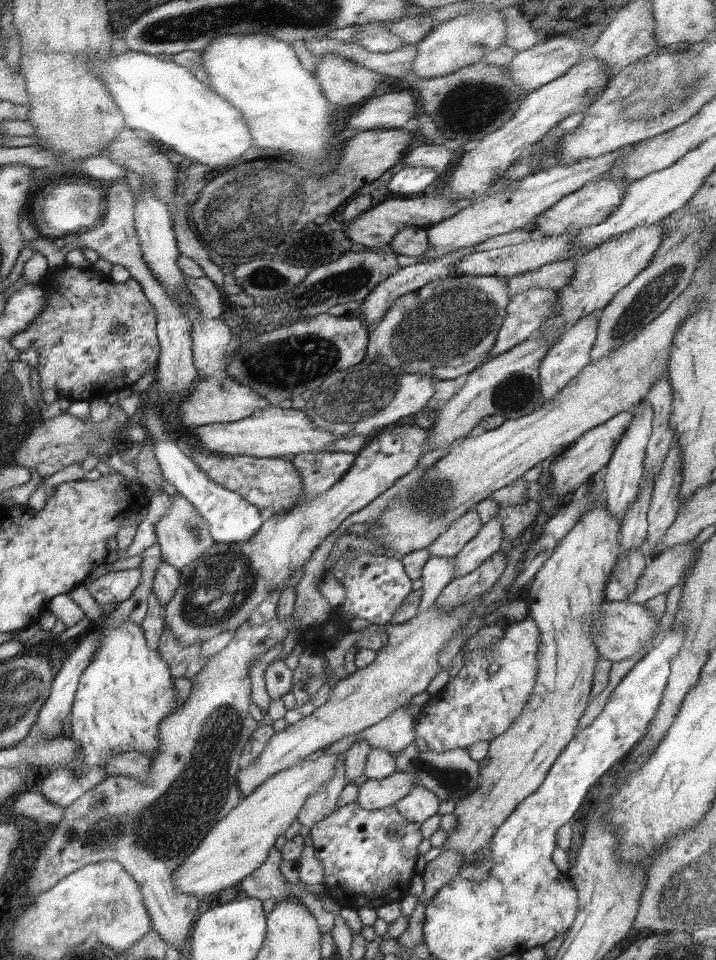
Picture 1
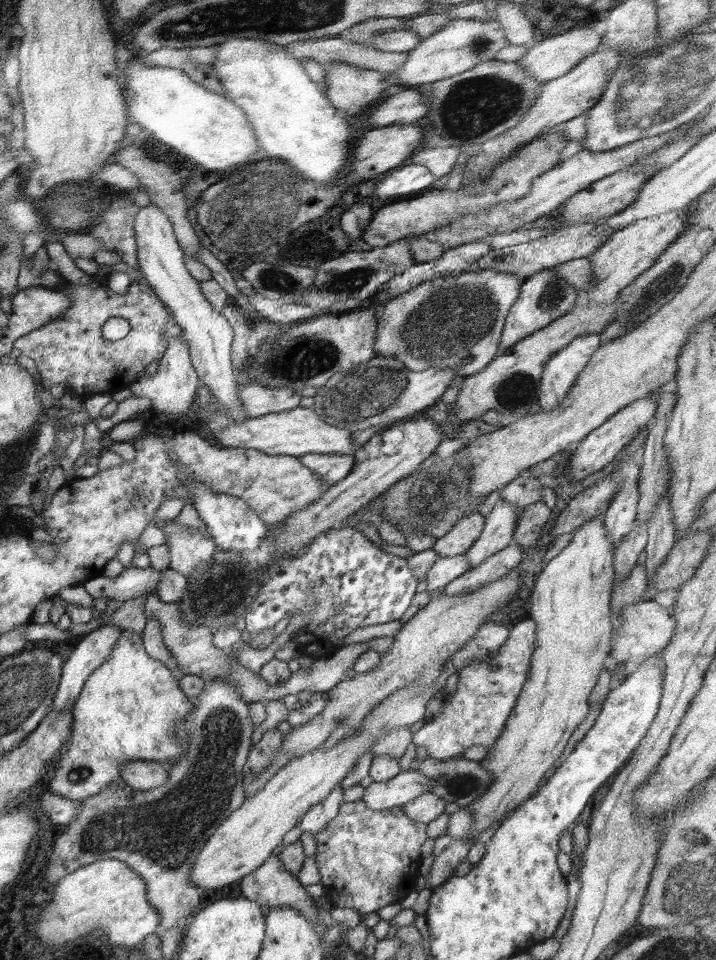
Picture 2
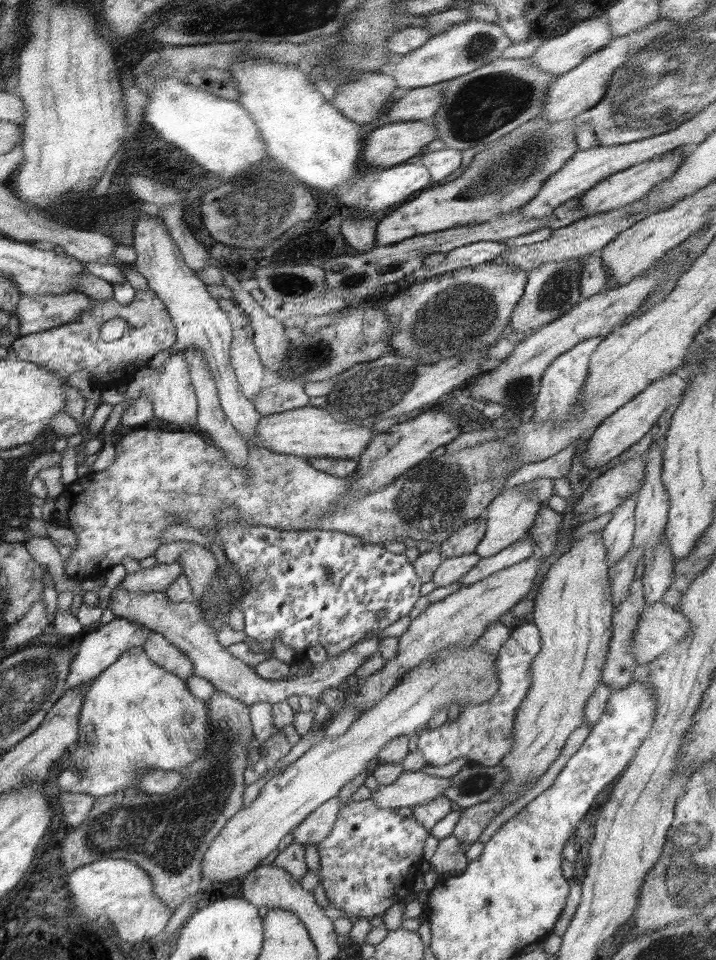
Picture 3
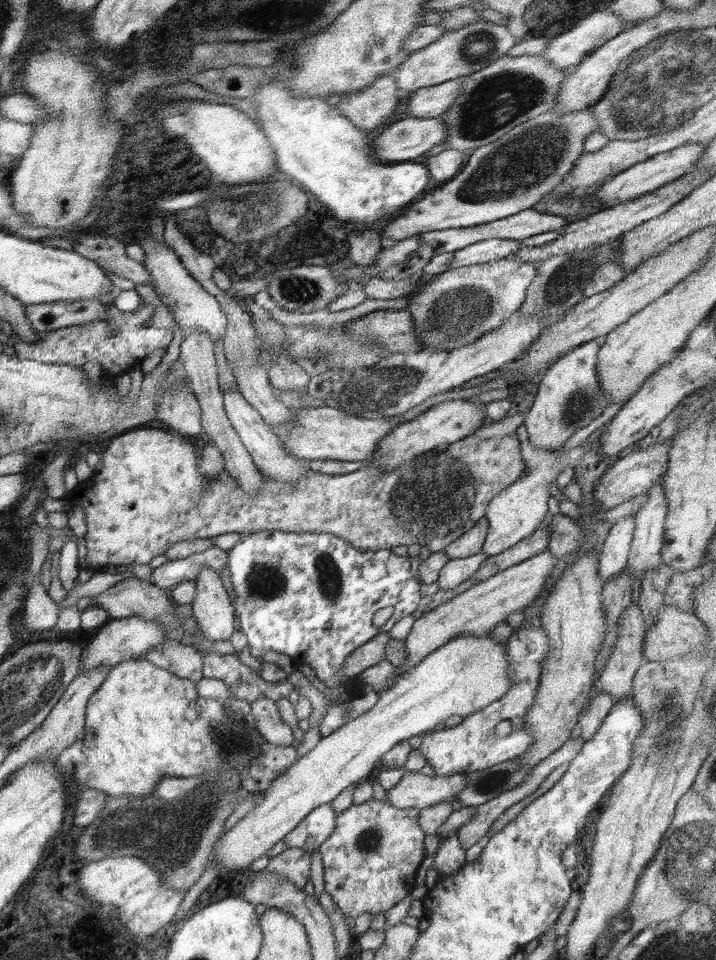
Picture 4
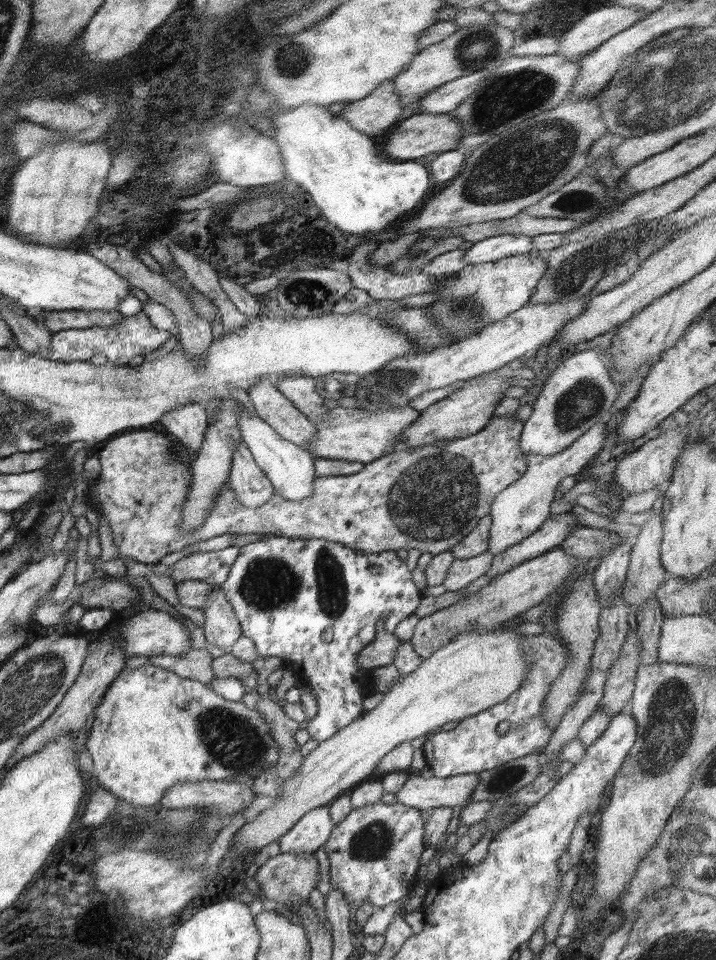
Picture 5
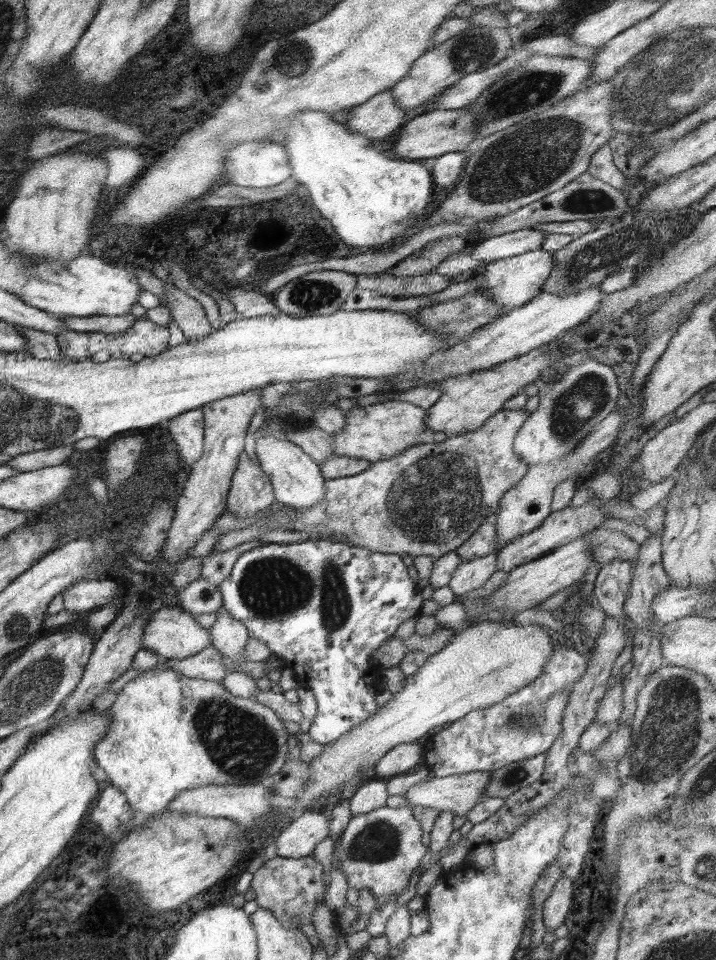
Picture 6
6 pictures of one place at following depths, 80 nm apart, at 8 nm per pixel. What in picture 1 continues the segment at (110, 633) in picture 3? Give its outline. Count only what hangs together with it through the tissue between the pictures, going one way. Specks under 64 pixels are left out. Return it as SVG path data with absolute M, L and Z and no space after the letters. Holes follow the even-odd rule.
M89 633L81 639L78 647L66 658L56 673L51 693L48 695L39 717L36 718L35 728L43 734L63 736L67 733L65 720L71 713L71 706L75 702L80 675L85 671L95 648L99 634Z

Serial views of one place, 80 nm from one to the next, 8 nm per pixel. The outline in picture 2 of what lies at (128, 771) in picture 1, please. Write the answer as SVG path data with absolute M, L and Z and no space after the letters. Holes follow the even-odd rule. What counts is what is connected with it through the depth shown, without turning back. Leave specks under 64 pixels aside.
M149 760L125 762L119 771L126 783L143 791L163 785L168 778L168 769L169 765Z

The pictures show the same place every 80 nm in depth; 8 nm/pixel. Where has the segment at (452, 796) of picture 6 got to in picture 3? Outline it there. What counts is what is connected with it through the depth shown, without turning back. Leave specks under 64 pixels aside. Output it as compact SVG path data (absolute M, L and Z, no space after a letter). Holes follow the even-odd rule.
M403 769L400 776L389 785L380 785L372 792L371 799L378 808L399 809L428 802L435 796L442 795L450 779L425 774L420 771Z

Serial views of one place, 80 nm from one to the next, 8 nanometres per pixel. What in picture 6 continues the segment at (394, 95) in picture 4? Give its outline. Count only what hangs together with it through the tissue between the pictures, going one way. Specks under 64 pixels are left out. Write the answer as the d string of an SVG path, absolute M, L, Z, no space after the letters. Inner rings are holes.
M386 90L364 104L349 108L345 123L366 138L382 140L388 134L392 136L399 132L405 123L406 113L406 110L396 104L391 90Z

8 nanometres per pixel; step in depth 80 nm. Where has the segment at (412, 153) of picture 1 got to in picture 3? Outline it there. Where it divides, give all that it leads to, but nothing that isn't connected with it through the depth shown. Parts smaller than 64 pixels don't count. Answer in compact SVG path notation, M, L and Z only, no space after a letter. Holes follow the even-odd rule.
M446 147L427 154L421 152L412 157L410 163L412 162L425 166L430 171L432 180L442 180L442 178L446 178L448 174L452 174L454 170L460 168L462 152Z

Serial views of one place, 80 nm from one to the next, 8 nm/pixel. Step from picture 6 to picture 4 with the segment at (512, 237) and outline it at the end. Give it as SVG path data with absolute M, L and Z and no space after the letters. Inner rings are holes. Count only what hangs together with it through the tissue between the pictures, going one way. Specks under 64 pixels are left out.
M500 238L485 239L453 252L449 266L458 268L497 261L510 255L515 255L520 248L522 248L520 241Z

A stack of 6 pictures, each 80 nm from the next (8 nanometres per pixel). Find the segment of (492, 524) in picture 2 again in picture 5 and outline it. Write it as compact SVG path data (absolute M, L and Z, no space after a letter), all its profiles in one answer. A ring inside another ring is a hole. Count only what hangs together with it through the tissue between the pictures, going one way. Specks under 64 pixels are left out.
M599 421L570 446L564 452L556 456L534 456L526 453L527 470L524 476L515 483L510 484L500 492L490 508L491 527L489 530L488 552L493 555L505 552L507 548L514 546L536 532L545 520L551 517L551 503L555 500L554 493L560 481L568 476L579 476L585 470L587 464L602 450L606 442L607 421Z

